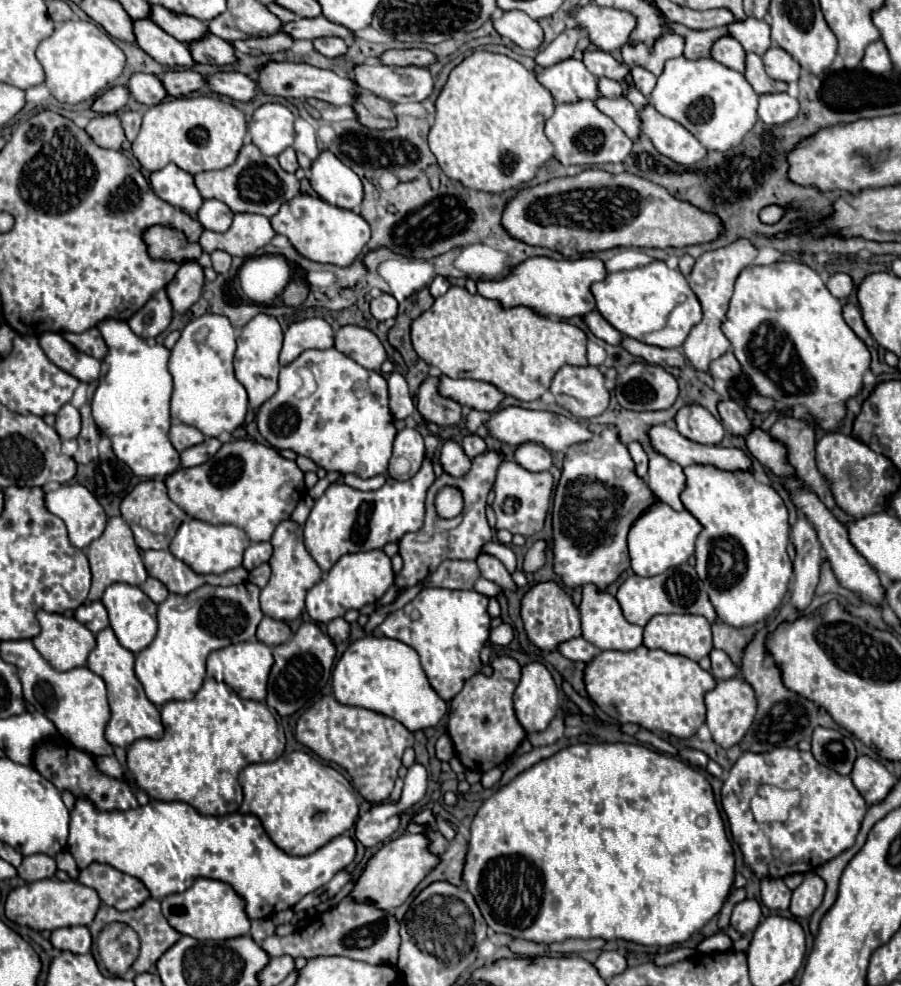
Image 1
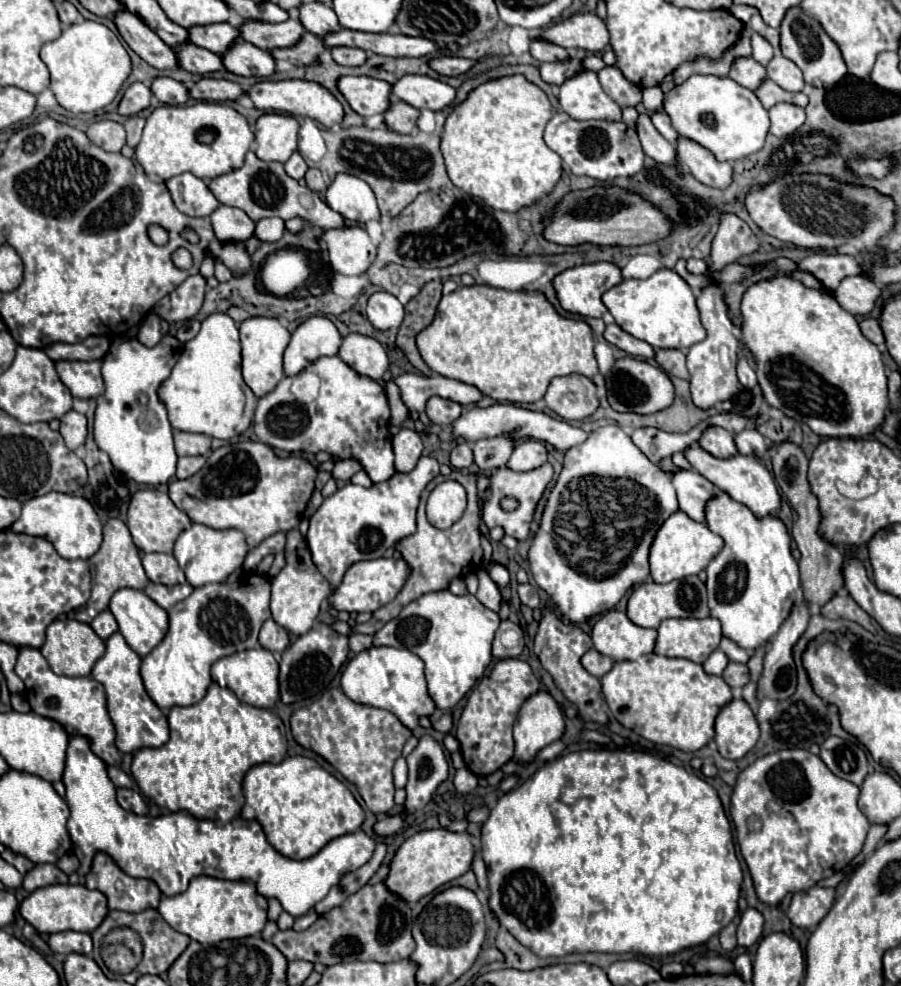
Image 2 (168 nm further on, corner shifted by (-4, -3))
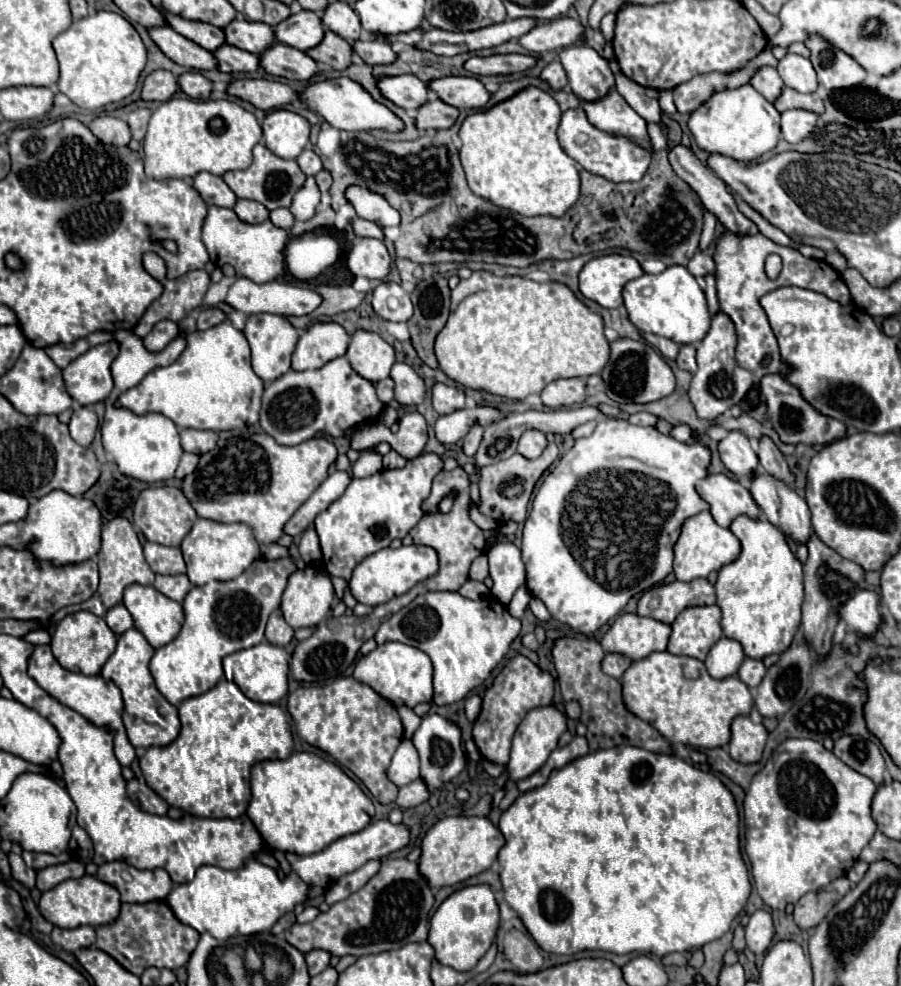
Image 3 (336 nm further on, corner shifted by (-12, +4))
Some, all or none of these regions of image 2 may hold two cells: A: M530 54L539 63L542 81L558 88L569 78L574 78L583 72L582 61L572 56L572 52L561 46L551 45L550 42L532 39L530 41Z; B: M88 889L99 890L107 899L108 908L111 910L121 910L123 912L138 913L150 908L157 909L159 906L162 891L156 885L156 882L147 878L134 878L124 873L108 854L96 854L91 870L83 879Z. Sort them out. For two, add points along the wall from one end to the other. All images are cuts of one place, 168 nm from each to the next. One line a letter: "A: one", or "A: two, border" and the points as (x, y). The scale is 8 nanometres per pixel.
A: two, border (572, 56), (565, 61), (539, 63)
B: one

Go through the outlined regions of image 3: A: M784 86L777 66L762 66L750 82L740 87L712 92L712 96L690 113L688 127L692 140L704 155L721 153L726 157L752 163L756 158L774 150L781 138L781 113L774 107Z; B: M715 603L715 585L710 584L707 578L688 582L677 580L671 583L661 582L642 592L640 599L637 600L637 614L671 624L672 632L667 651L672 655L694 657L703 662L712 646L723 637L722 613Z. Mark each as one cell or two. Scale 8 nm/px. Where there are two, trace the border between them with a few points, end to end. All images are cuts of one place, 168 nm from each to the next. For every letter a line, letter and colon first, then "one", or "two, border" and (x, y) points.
A: two, border (749, 84), (761, 92), (773, 104)
B: two, border (714, 605), (687, 606), (675, 617), (671, 624)

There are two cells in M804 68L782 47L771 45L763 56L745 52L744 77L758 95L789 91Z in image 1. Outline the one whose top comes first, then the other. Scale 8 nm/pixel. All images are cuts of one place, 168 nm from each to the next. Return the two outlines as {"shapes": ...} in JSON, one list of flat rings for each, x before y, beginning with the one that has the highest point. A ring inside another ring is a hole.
{"shapes":[[[775,44,767,49,762,59,766,74,771,79,785,81,789,85,796,84,801,72,804,71,804,68,790,53]],[[745,52,745,70,743,75,758,95,787,92,791,87,785,81,771,79,766,74,762,56,756,55,754,52]]]}

